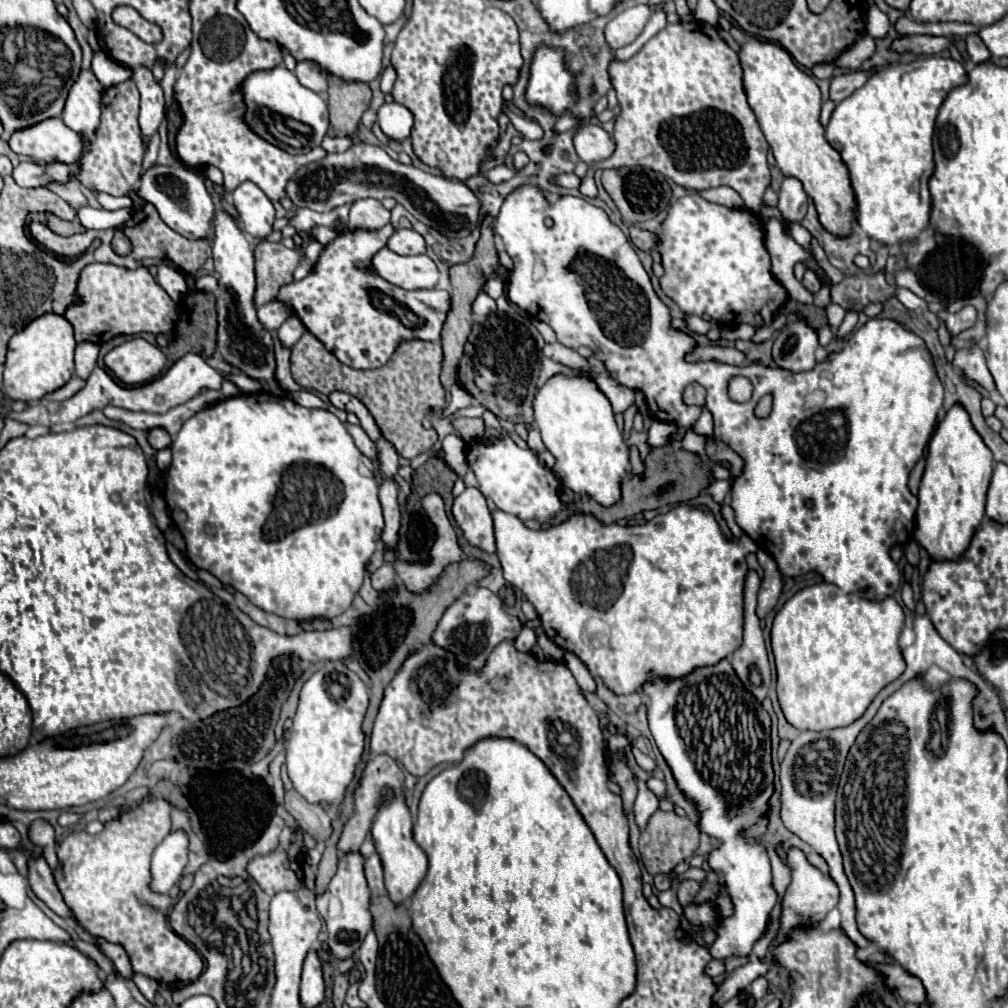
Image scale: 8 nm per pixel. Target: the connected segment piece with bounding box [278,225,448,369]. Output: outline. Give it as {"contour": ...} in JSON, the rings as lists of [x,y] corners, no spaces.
{"contour":[[[386,225],[378,231],[358,229],[336,237],[322,249],[306,279],[290,283],[278,293],[278,299],[294,309],[308,331],[318,337],[340,363],[352,369],[382,367],[392,357],[396,345],[404,339],[440,343],[440,331],[448,317],[448,291],[406,291],[366,269],[370,257],[386,247],[392,233],[394,227]]]}

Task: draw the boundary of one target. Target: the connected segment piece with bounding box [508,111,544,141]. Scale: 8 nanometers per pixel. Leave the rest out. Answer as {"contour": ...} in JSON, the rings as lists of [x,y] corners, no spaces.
{"contour":[[[508,111],[508,117],[510,117],[510,121],[512,121],[512,125],[526,137],[526,139],[542,139],[544,137],[544,131],[542,131],[542,127],[538,125],[538,123],[534,123],[534,121],[530,121],[530,119],[526,119],[526,117],[520,117],[520,115],[516,115],[514,111]]]}

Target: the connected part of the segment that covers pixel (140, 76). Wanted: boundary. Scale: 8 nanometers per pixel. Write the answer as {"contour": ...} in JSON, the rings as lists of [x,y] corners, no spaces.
{"contour":[[[148,67],[132,69],[132,79],[140,91],[140,131],[144,135],[144,145],[150,143],[150,137],[158,131],[160,121],[164,119],[164,93],[162,87],[154,81],[152,71]]]}

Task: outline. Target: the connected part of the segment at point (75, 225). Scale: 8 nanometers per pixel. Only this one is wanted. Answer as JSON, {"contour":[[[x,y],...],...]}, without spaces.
{"contour":[[[48,215],[48,223],[46,223],[52,231],[56,231],[58,235],[76,235],[76,233],[84,233],[84,225],[80,221],[64,221],[56,215]]]}

